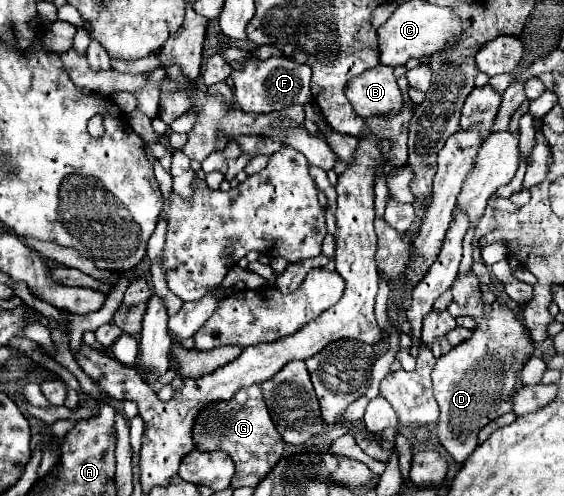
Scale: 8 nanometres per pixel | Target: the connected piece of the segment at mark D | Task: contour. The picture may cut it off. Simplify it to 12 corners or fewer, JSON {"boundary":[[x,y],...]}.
{"boundary":[[475,290],[473,334],[433,368],[437,436],[461,464],[513,412],[533,340]]}

